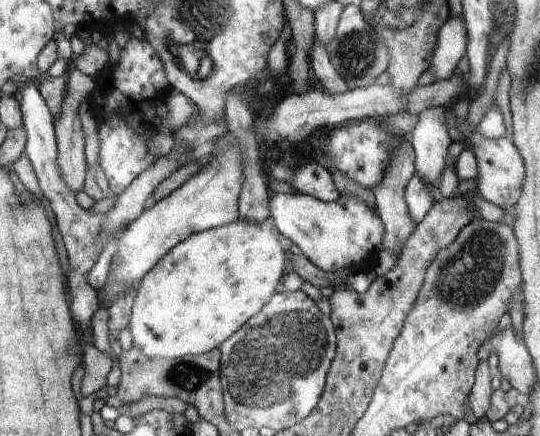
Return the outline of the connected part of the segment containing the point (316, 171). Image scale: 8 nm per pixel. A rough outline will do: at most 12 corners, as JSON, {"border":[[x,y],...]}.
{"border":[[317,161],[295,170],[292,185],[323,202],[340,193]]}

